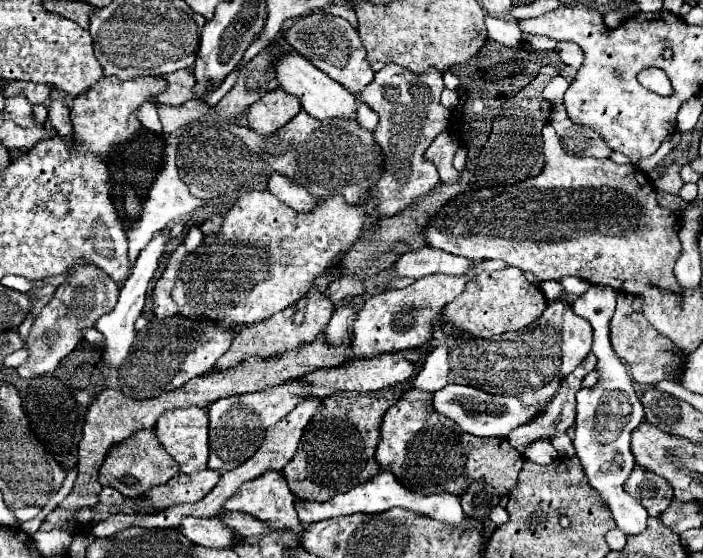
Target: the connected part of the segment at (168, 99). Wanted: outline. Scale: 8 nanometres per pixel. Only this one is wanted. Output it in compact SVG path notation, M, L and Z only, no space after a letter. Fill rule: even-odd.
M179 69L171 75L163 75L163 79L167 81L167 89L155 97L151 97L151 103L165 103L165 105L181 105L189 99L197 99L197 95L193 93L195 87L195 75L191 69Z

